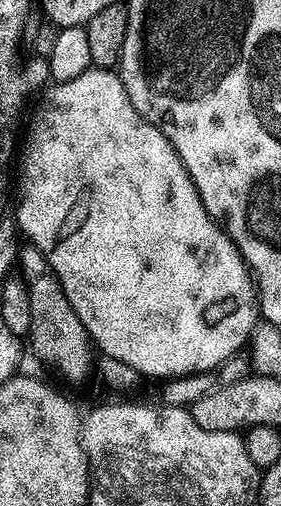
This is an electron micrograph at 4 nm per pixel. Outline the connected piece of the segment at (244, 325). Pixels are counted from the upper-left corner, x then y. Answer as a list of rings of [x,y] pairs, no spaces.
[[[91,67],[88,71],[84,71],[84,75],[76,75],[76,79],[51,84],[42,95],[42,102],[35,107],[34,114],[30,117],[26,138],[23,141],[21,138],[20,141],[22,162],[19,165],[17,162],[16,165],[16,173],[18,169],[16,225],[21,236],[23,238],[26,236],[25,240],[36,246],[46,257],[49,272],[53,273],[64,287],[64,295],[72,311],[76,311],[80,323],[84,323],[91,342],[101,352],[120,359],[121,363],[134,368],[143,378],[183,377],[189,373],[214,369],[220,363],[224,363],[224,359],[235,356],[241,350],[238,348],[241,345],[243,348],[249,342],[250,334],[253,333],[254,326],[260,317],[260,310],[256,304],[254,278],[250,276],[246,260],[239,255],[236,246],[230,242],[230,236],[208,215],[172,143],[168,143],[168,139],[159,131],[157,125],[145,121],[136,111],[136,107],[132,107],[128,99],[128,91],[117,72]]]

